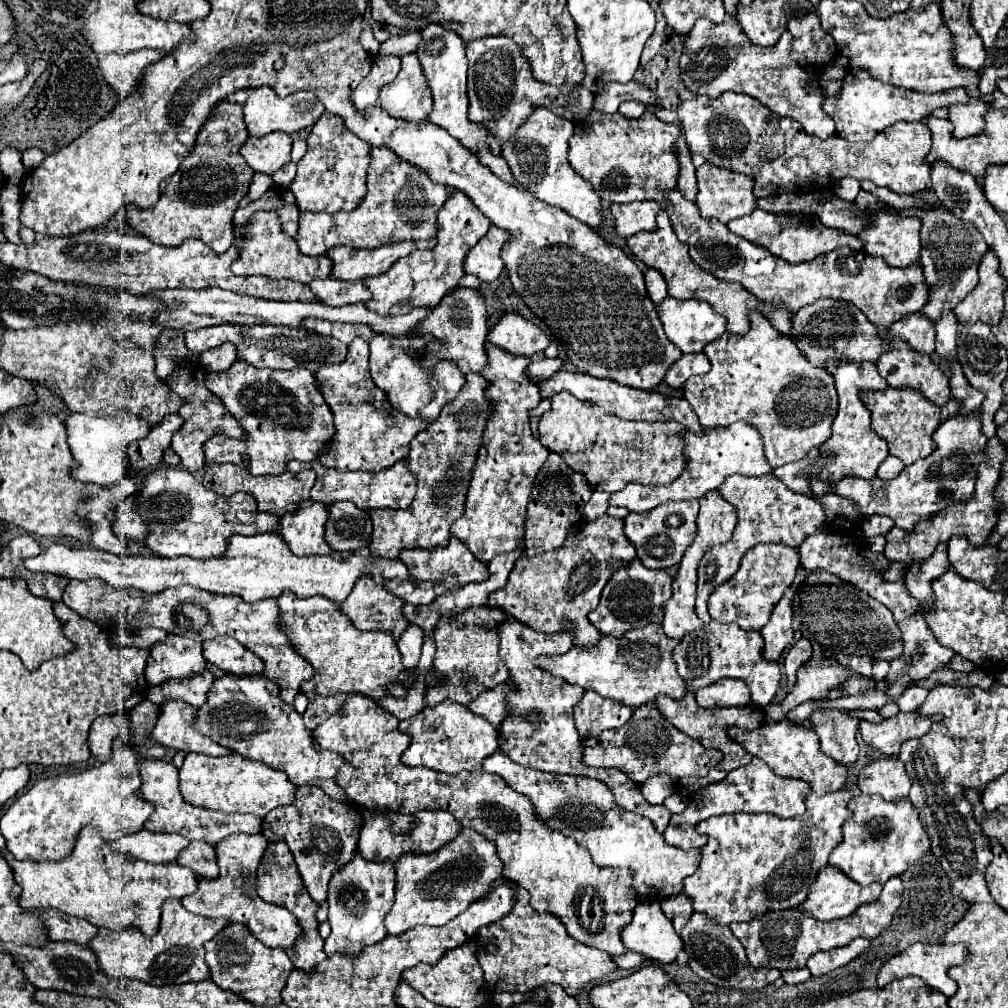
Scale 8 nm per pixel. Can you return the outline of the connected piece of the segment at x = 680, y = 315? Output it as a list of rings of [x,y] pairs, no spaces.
[[[666,297],[658,307],[656,307],[660,321],[664,325],[664,331],[668,339],[682,351],[682,353],[702,353],[704,345],[710,341],[718,339],[726,331],[726,319],[718,315],[706,301],[698,299],[688,299],[688,301],[678,301],[674,297]]]

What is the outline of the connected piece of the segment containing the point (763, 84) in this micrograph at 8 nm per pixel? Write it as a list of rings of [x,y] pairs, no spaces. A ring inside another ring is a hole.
[[[726,17],[724,23],[714,25],[708,19],[698,19],[688,33],[684,51],[680,57],[682,81],[688,91],[696,95],[708,95],[712,99],[720,97],[726,91],[744,93],[762,101],[772,113],[780,117],[790,117],[798,121],[808,135],[828,139],[836,135],[834,121],[822,111],[822,87],[816,77],[808,71],[800,71],[800,65],[792,59],[790,33],[784,33],[774,47],[752,45],[746,39],[746,33],[732,17]]]

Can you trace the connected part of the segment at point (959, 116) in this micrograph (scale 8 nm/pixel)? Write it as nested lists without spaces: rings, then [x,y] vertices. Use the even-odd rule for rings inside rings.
[[[970,97],[970,103],[950,105],[950,121],[954,125],[954,137],[964,139],[978,135],[984,129],[984,113],[990,105],[984,99]]]

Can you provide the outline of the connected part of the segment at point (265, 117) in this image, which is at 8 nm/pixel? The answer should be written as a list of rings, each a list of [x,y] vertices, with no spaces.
[[[256,87],[256,89],[248,89],[248,93],[250,93],[250,97],[244,103],[244,121],[246,121],[248,133],[252,137],[264,137],[274,131],[292,135],[296,131],[312,127],[318,121],[318,117],[322,115],[322,103],[314,97],[312,91],[298,91],[288,97],[278,97],[274,93],[274,89],[270,89],[270,87]]]

